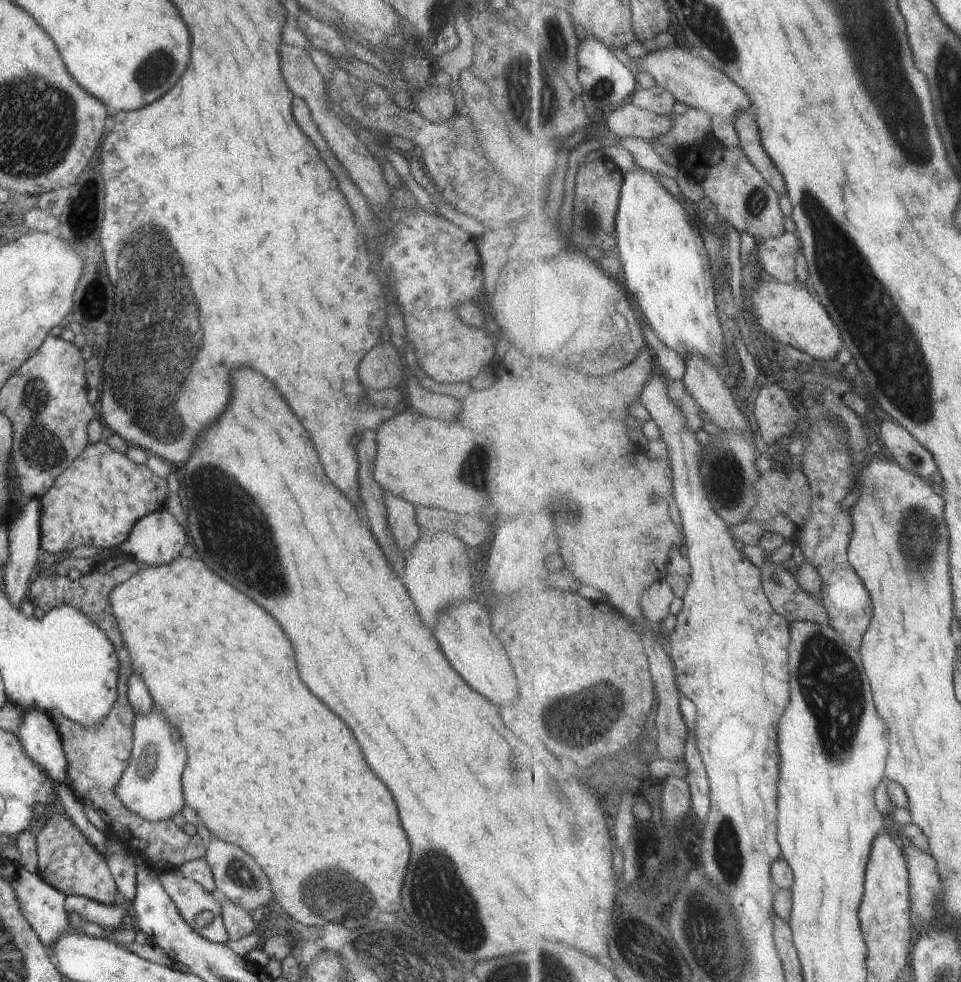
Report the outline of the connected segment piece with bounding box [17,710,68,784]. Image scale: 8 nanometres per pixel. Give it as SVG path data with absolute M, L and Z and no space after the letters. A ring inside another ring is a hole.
M40 710L25 712L18 734L26 754L56 782L66 780L66 762L60 734L54 722Z

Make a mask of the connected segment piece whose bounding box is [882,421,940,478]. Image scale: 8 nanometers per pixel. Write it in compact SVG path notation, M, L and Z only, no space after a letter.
M886 421L882 424L882 435L890 457L905 469L912 470L924 478L940 474L940 466L934 454L900 422Z

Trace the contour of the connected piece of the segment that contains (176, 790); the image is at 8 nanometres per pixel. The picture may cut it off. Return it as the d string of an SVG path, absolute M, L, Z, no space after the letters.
M152 707L148 714L135 716L131 757L120 782L114 786L114 794L128 810L148 822L170 820L186 806L181 782L186 758L186 749L176 726Z

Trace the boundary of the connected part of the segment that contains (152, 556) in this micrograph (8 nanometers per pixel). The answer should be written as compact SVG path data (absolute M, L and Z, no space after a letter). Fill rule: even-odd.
M167 509L148 513L132 527L128 540L119 548L141 566L164 566L186 546L182 523Z

